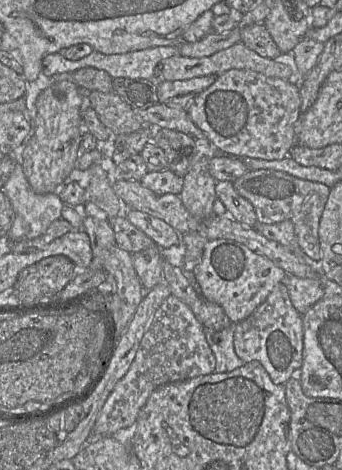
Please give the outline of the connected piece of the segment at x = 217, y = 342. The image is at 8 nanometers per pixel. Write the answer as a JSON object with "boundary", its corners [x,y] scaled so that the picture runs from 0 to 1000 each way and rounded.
{"boundary":[[[678,691],[643,704],[599,698],[599,715],[632,764],[629,791],[673,791],[713,774],[684,745]]]}

